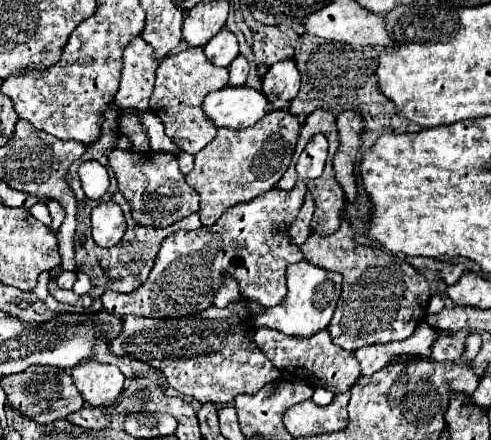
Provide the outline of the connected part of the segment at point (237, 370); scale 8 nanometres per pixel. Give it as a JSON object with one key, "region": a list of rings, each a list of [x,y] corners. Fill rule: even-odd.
{"region":[[[239,296],[231,306],[217,308],[209,306],[207,310],[201,310],[193,316],[183,316],[177,320],[157,320],[157,318],[143,318],[143,316],[123,316],[123,330],[115,342],[109,342],[109,348],[115,356],[129,356],[141,362],[147,362],[155,370],[159,370],[171,388],[177,392],[191,396],[199,402],[211,402],[211,404],[229,404],[239,394],[255,394],[265,384],[279,380],[283,374],[279,368],[275,368],[265,354],[255,346],[253,334],[255,334],[253,314],[249,312],[247,298]]]}

